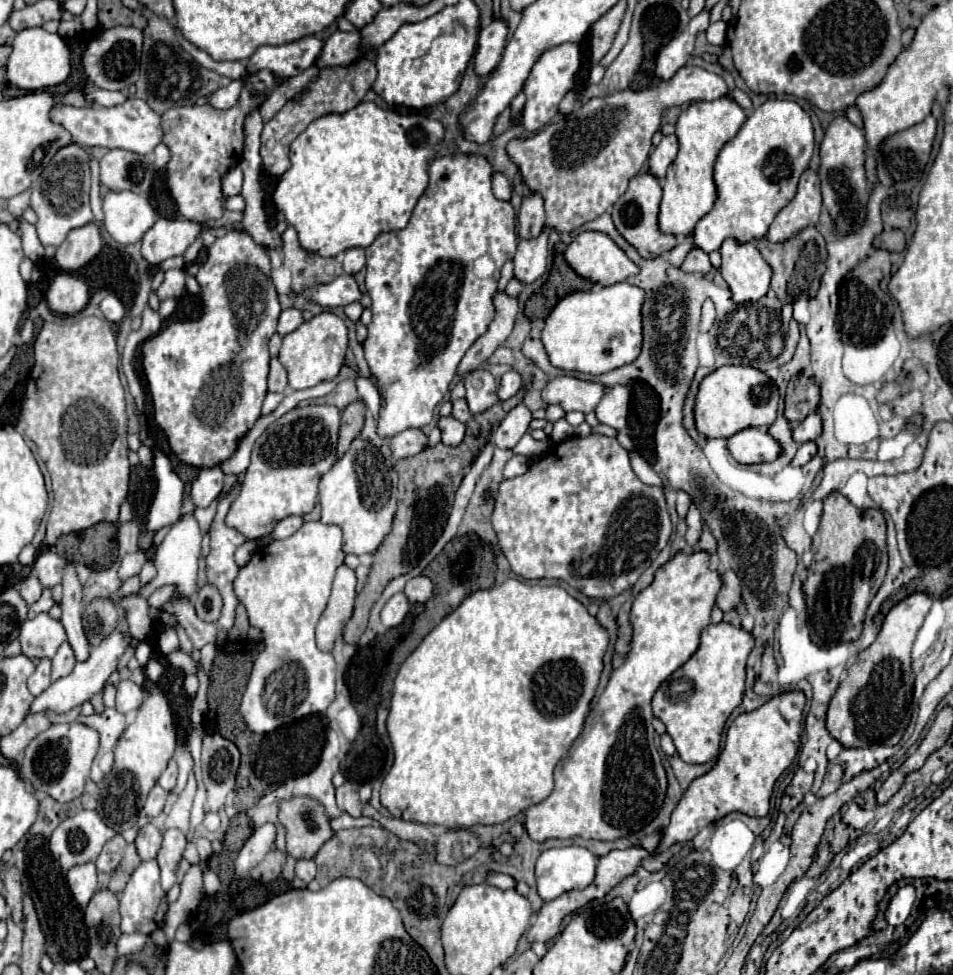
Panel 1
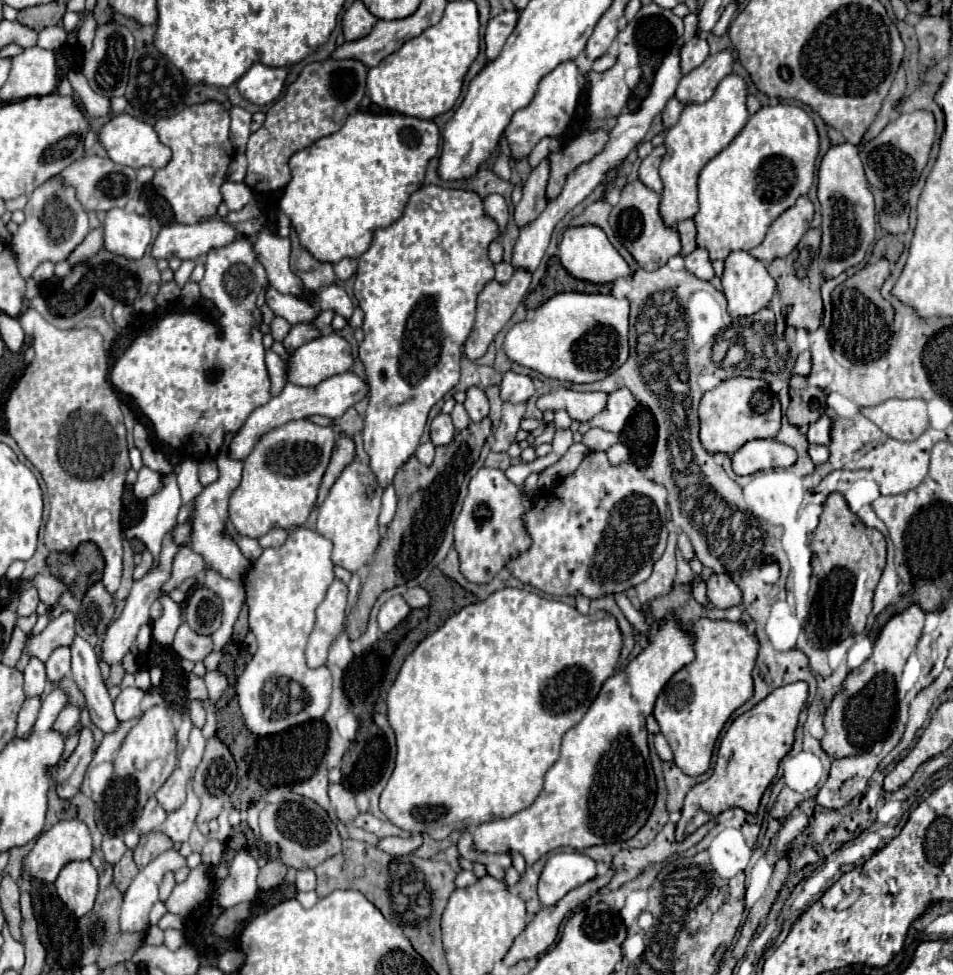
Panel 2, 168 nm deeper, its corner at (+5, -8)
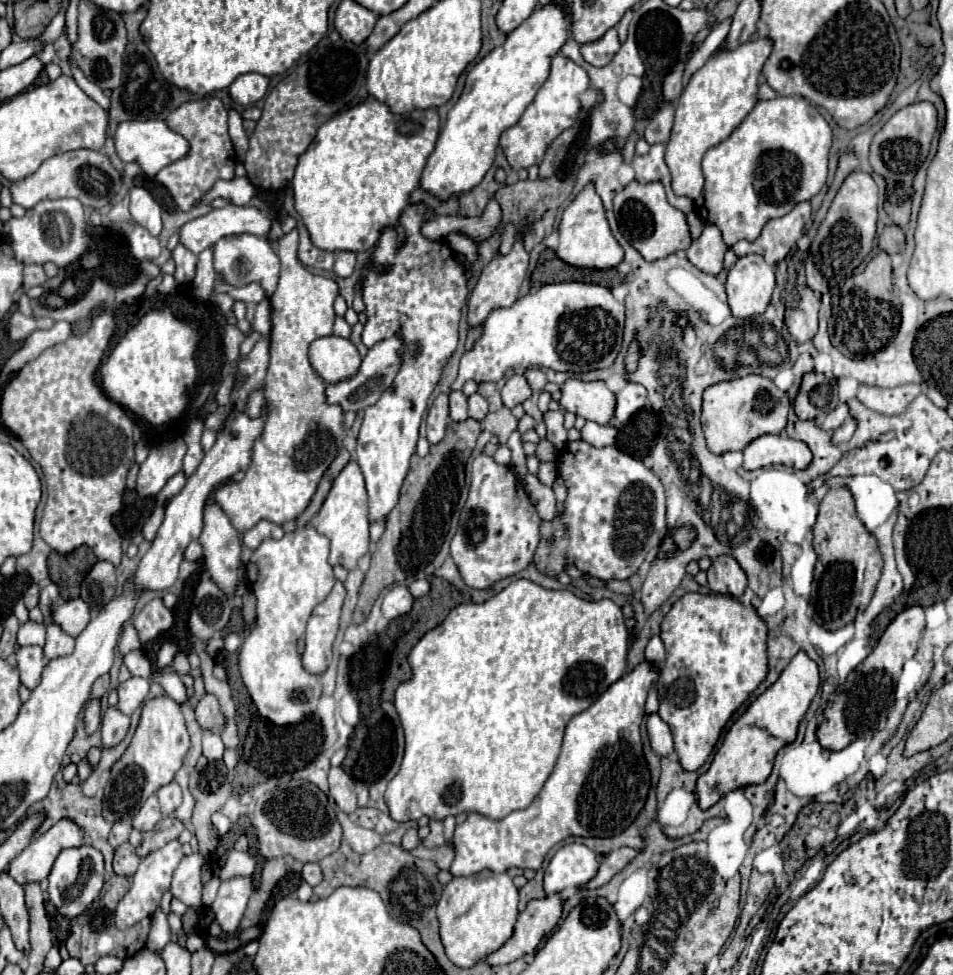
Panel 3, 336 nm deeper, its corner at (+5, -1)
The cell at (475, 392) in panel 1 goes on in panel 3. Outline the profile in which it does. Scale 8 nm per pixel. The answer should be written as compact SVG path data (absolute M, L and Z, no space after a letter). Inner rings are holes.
M472 394L468 398L468 416L474 420L484 420L484 416L488 414L488 402L486 398L482 398L480 394Z

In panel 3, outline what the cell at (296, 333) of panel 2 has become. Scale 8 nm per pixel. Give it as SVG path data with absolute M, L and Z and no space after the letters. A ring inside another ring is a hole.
M298 230L278 240L278 256L282 272L278 288L270 298L272 332L270 362L264 378L264 394L268 416L260 438L252 446L252 462L240 482L226 484L216 492L216 504L224 510L230 524L238 532L246 532L260 520L286 524L296 520L310 504L316 486L336 454L344 438L344 410L326 404L326 384L314 372L308 348L316 338L332 334L334 300L338 284L330 278L308 272L296 258Z

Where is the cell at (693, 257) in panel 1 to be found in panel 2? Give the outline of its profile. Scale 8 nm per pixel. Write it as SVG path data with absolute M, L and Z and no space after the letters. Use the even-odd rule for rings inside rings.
M696 249L692 251L686 259L684 259L684 269L690 271L692 275L696 275L698 279L710 281L714 277L714 269L712 263L708 259L708 253L704 249Z

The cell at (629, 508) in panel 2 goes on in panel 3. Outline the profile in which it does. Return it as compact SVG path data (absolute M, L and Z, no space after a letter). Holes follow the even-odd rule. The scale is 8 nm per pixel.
M584 440L566 442L558 454L558 468L566 484L564 516L542 524L542 542L534 556L536 566L552 578L570 562L592 578L628 580L654 554L668 532L662 482L642 460L614 446L594 448ZM550 534L556 536L552 546L546 544Z

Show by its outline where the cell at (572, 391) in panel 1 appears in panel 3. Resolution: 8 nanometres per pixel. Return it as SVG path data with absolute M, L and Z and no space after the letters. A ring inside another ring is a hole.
M572 378L562 386L560 404L566 412L594 420L598 424L606 424L614 418L616 398L602 380L582 382Z

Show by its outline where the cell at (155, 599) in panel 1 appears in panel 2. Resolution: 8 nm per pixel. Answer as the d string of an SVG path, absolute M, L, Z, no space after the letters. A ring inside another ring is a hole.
M190 545L182 547L178 551L178 555L174 557L174 565L172 565L172 575L170 579L164 583L164 593L170 595L172 589L176 589L184 579L198 575L200 571L204 571L204 559L200 557L200 553L194 553Z

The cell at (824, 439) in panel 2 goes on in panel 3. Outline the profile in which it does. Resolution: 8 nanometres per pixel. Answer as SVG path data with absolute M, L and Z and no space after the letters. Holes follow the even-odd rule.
M838 404L830 414L826 414L826 416L820 420L820 428L826 430L826 432L832 432L832 430L836 430L838 426L842 426L846 418L848 418L848 404Z

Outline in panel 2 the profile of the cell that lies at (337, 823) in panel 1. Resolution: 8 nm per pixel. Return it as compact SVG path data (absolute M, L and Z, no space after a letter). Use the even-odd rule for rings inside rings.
M414 833L410 839L402 837L384 837L378 841L378 847L390 855L408 855L422 845L422 835Z

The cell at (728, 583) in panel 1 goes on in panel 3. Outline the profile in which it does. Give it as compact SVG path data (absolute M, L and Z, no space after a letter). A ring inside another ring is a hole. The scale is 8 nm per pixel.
M718 556L708 568L708 588L712 592L732 594L738 598L742 596L746 586L746 574L732 556Z

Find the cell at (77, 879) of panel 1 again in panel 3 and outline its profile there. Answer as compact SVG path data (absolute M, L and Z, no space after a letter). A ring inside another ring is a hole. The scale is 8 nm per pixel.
M86 844L78 848L66 848L58 854L52 872L48 876L48 898L56 906L58 914L62 914L64 918L76 918L100 894L102 884L104 884L104 856L100 854L100 850Z

